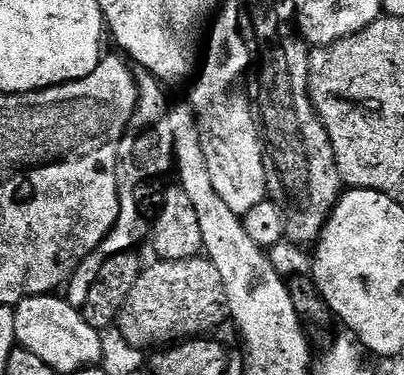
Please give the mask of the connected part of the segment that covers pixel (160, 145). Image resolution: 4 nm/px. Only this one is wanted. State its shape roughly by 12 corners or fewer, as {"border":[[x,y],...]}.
{"border":[[137,75],[138,106],[118,153],[118,219],[64,287],[81,308],[108,258],[148,222],[134,193],[175,169],[163,83]]}

